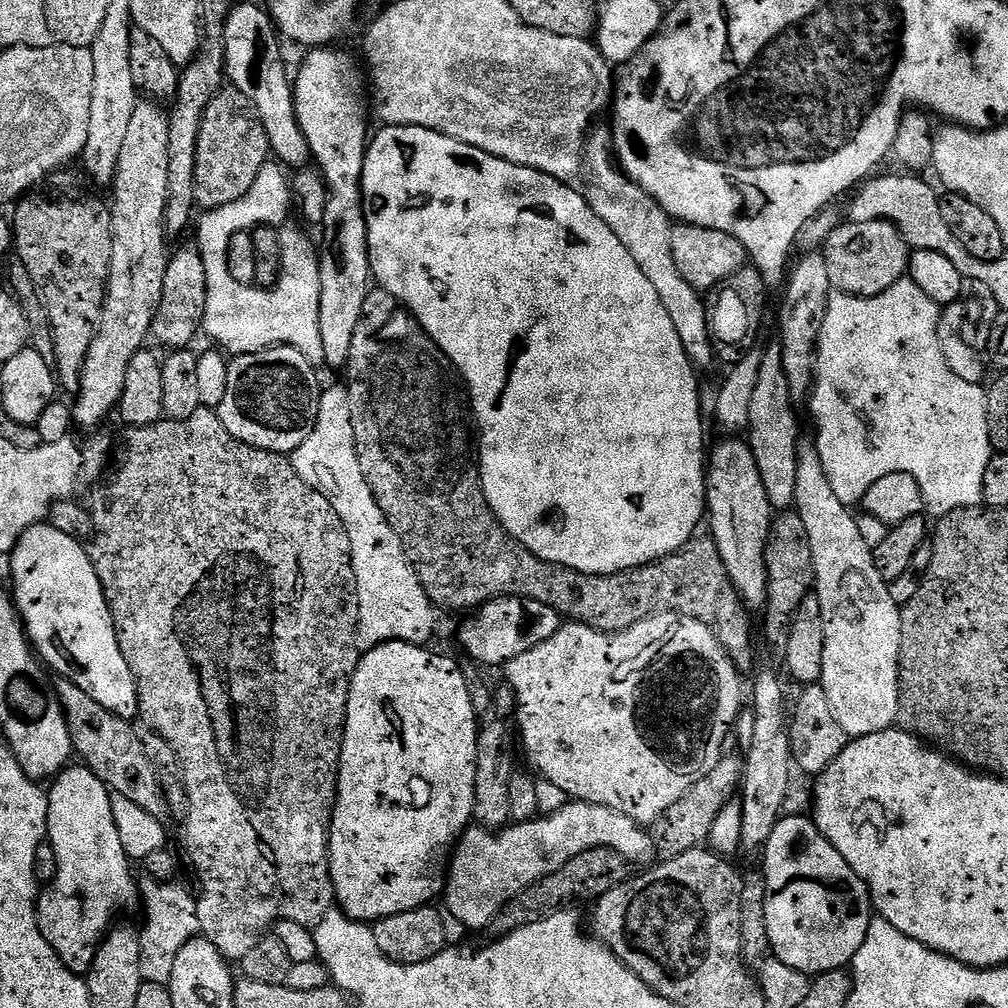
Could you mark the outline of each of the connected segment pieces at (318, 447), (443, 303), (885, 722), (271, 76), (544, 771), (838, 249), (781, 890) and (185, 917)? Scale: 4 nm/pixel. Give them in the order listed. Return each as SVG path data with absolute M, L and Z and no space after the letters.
M325 387L320 393L316 427L306 442L302 442L302 446L291 453L290 459L302 482L318 490L318 494L325 496L330 506L334 506L350 538L356 597L360 603L360 621L356 627L357 648L361 653L366 653L380 644L389 644L395 640L427 645L436 628L437 609L426 590L422 590L414 570L404 556L399 538L382 514L362 474L356 445L348 441L351 426L347 391L343 387Z
M384 126L381 132L371 137L368 151L364 153L364 169L360 179L360 198L364 209L364 221L368 227L368 261L372 263L372 275L375 283L383 291L388 292L407 311L415 316L437 348L444 353L444 357L452 363L453 368L462 377L466 385L466 395L470 401L471 411L474 413L474 424L478 429L478 467L480 469L480 488L484 491L486 502L496 516L496 521L530 554L542 558L546 562L554 562L558 566L566 566L570 570L578 570L587 576L609 576L615 572L625 572L631 568L641 568L643 564L652 564L656 560L674 554L682 545L697 535L702 521L706 516L708 503L708 482L706 479L706 448L704 452L704 424L700 421L700 388L696 385L696 378L692 374L694 365L688 359L686 350L682 346L682 338L678 338L678 330L674 330L674 322L670 322L670 314L666 314L666 306L658 298L658 290L650 286L646 274L638 270L638 262L630 258L630 250L622 246L618 234L590 210L590 206L580 194L574 194L570 186L542 174L538 170L530 170L526 166L518 166L514 162L506 162L494 154L486 154L486 150L478 150L466 142L458 142L458 138L450 138L441 132L426 130L422 126Z
M801 443L796 450L797 478L794 486L794 511L806 526L805 538L810 546L814 566L814 594L822 606L822 622L826 634L826 654L822 654L820 684L826 690L826 702L834 710L838 726L846 730L849 738L878 734L893 727L900 714L900 643L902 642L901 605L890 598L889 581L878 574L874 566L872 548L866 546L853 509L834 494L822 470L815 443Z
M237 3L223 23L226 80L231 87L246 94L246 98L252 103L252 109L258 114L266 130L271 155L281 165L296 170L305 163L309 155L308 143L296 117L294 84L284 65L284 56L280 53L281 37L271 15L261 5L260 8L256 4Z
M663 612L657 616L646 618L642 622L638 622L634 626L630 626L621 632L599 632L585 624L577 624L575 622L565 623L559 630L558 634L554 634L554 638L549 638L547 642L542 642L542 646L534 646L534 650L526 650L526 654L518 654L518 658L514 658L506 665L508 672L507 687L512 689L512 693L516 696L515 719L520 719L520 732L518 728L518 736L524 739L524 752L528 755L528 760L541 773L543 779L550 781L554 786L558 786L558 790L565 792L573 801L583 802L585 804L597 804L598 806L606 806L610 810L618 810L622 814L626 814L637 824L641 826L651 826L655 824L656 819L662 815L667 808L674 806L674 802L678 802L678 798L682 798L690 790L690 786L694 786L694 782L698 782L698 778L702 778L706 774L710 774L710 770L714 770L714 766L720 761L722 753L725 751L724 739L728 736L728 731L732 728L732 723L736 720L736 715L740 712L740 676L735 664L732 663L732 657L729 656L724 644L718 642L718 638L712 631L702 622L698 622L694 618L686 618L680 616L677 612Z
M889 220L874 222L837 223L822 245L822 255L826 262L826 274L837 292L848 296L877 296L894 282L905 279L909 271L910 249L902 234Z
M781 815L770 838L764 843L764 881L766 882L766 930L770 938L770 952L775 959L794 966L794 970L807 972L815 978L821 972L838 972L847 969L858 954L870 922L874 919L872 896L868 887L850 870L846 858L818 830L815 819L804 816Z
M164 882L161 888L152 888L143 893L144 928L140 933L140 965L144 982L158 982L166 984L174 974L174 962L178 958L178 950L186 946L186 942L197 939L200 923L196 909L197 897L192 896L180 885L180 882Z

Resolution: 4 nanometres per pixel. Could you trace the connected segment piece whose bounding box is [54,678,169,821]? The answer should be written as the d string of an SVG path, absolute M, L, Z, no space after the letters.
M57 679L54 691L70 730L75 755L84 759L81 760L83 767L93 772L108 787L109 792L122 798L130 798L130 802L142 806L146 814L167 821L168 800L164 797L164 788L160 785L160 778L143 742L132 729L133 725L120 716L110 714L106 706L98 706L98 702L94 702L94 698L86 694L86 690L74 686L72 680Z

